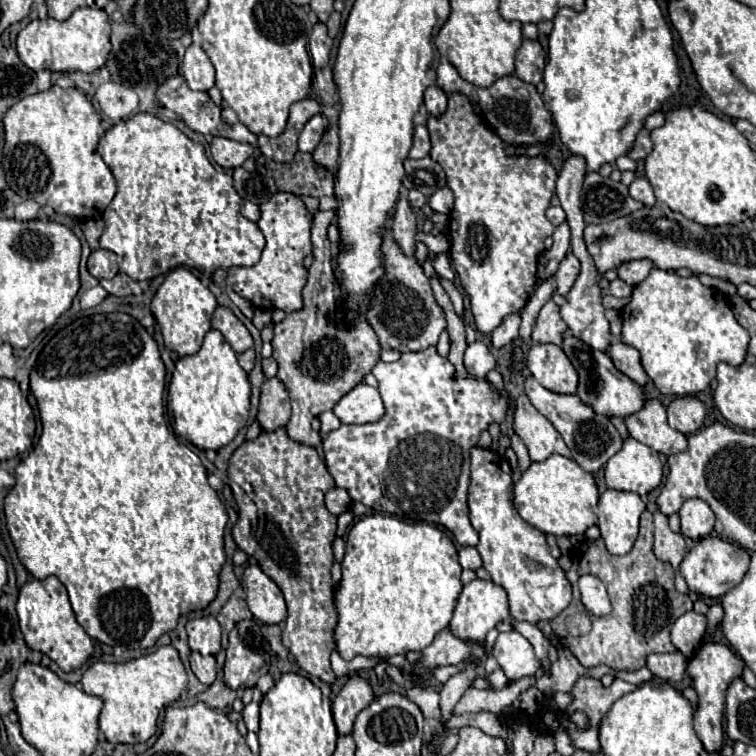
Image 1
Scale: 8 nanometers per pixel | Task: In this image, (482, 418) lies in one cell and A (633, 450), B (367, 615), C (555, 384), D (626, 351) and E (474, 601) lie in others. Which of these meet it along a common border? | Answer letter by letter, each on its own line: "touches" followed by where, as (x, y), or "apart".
A: apart
B: touches (405, 519)
C: apart
D: apart
E: apart

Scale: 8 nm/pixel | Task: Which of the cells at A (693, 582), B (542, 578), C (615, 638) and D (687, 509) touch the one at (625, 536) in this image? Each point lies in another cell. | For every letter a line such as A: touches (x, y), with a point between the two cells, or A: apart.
A: apart
B: apart
C: touches (632, 544)
D: apart

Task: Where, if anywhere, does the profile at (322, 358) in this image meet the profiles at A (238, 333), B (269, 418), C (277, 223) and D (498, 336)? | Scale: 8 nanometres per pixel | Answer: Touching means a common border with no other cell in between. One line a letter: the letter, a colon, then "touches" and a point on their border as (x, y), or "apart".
A: apart
B: touches (288, 397)
C: touches (301, 295)
D: apart

